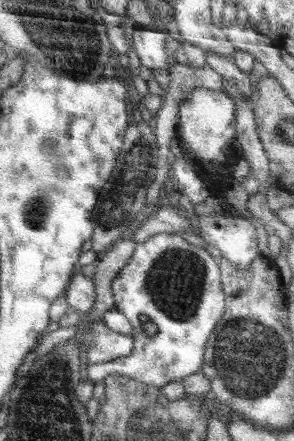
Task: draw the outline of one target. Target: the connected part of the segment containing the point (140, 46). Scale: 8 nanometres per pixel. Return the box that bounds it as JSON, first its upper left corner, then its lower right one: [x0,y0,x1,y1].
[133,25,166,70]

